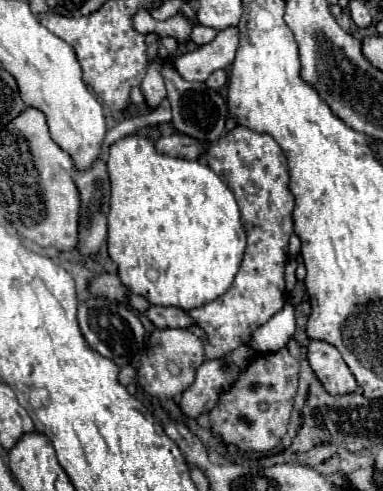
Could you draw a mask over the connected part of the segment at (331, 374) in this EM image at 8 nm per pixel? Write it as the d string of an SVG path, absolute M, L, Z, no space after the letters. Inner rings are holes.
M327 341L309 343L309 365L319 377L319 381L331 391L331 395L343 395L347 391L357 391L357 381L345 365L339 351Z

